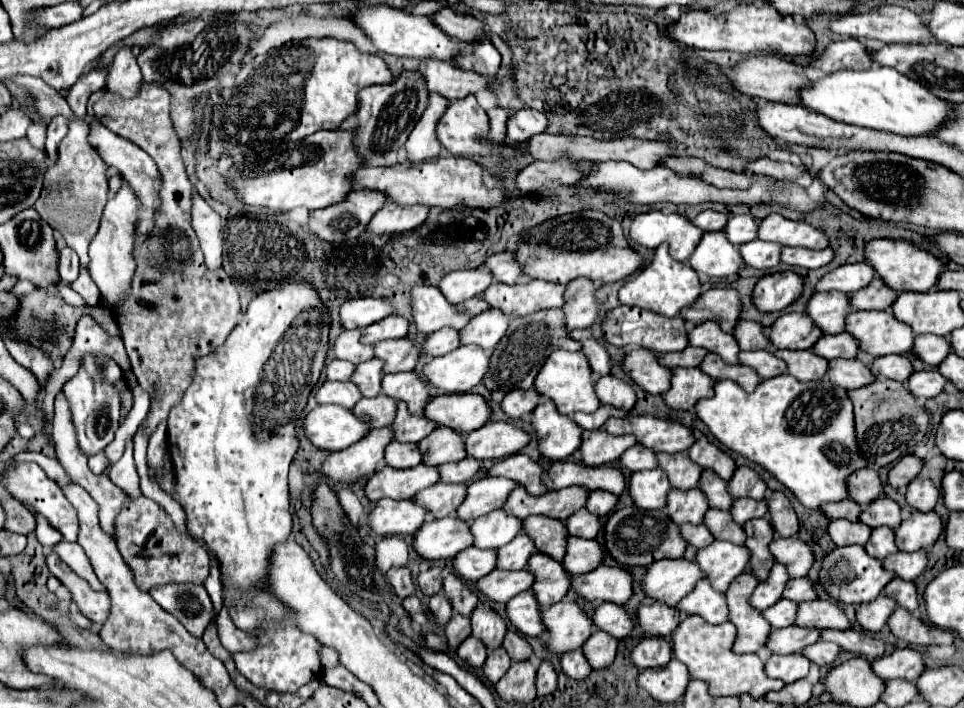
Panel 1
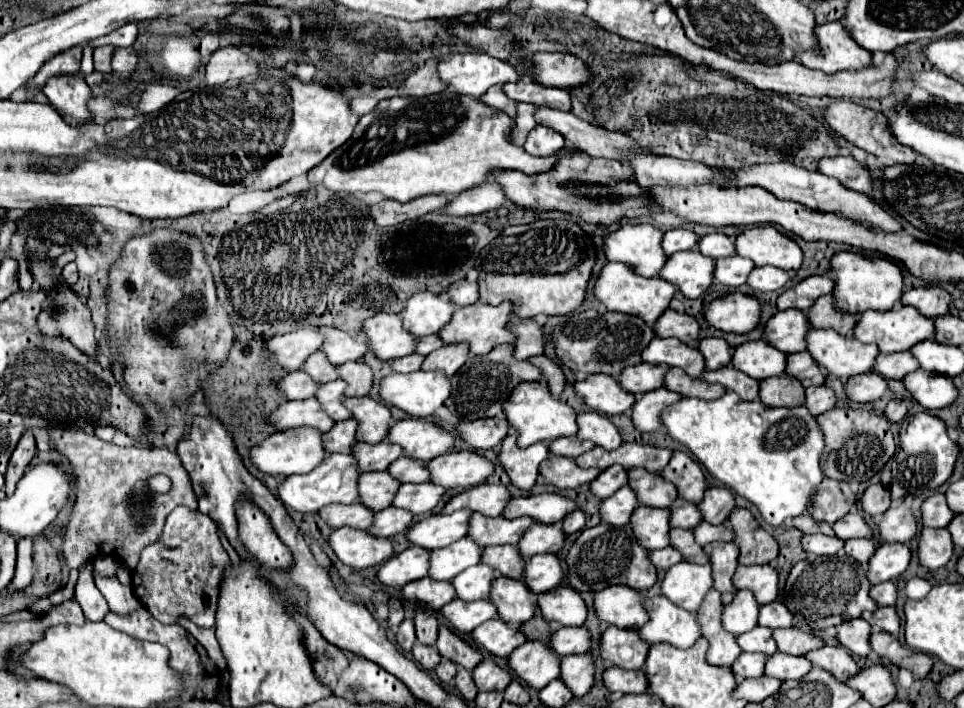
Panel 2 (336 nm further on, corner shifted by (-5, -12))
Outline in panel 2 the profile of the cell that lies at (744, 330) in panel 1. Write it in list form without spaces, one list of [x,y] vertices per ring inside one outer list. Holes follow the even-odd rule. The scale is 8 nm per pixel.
[[[704,338],[704,340],[700,340],[698,350],[704,356],[706,370],[718,370],[718,368],[724,368],[726,364],[730,364],[732,352],[724,338]]]

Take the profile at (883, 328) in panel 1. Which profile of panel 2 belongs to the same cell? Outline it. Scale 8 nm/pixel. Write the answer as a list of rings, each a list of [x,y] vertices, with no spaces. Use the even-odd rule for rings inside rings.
[[[814,330],[806,334],[806,350],[818,366],[842,380],[872,370],[878,348],[860,344],[852,336],[840,336],[834,330]]]

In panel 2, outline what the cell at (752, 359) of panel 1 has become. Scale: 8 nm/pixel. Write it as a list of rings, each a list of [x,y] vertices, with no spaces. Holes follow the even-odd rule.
[[[724,366],[720,370],[704,370],[700,380],[706,380],[710,384],[718,382],[724,388],[736,392],[742,400],[756,400],[758,398],[758,382],[754,382],[754,378],[734,370],[732,366]]]

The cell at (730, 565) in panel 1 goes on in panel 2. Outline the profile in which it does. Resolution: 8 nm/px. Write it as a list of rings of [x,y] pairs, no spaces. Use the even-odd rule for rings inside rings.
[[[678,562],[670,570],[666,570],[660,588],[662,596],[666,596],[672,604],[688,612],[696,612],[702,604],[702,598],[712,588],[712,570],[708,564],[700,566]]]

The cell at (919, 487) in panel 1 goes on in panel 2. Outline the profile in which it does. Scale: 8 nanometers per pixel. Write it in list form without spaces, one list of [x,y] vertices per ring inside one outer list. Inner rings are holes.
[[[892,504],[878,522],[882,542],[910,542],[916,536],[916,520],[904,504]]]

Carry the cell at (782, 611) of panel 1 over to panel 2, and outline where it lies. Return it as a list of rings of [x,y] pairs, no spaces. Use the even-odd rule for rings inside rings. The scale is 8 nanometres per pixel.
[[[756,626],[750,632],[744,632],[736,638],[738,646],[742,648],[742,652],[762,652],[762,654],[774,654],[776,646],[772,640],[772,630],[770,628],[762,628]]]

